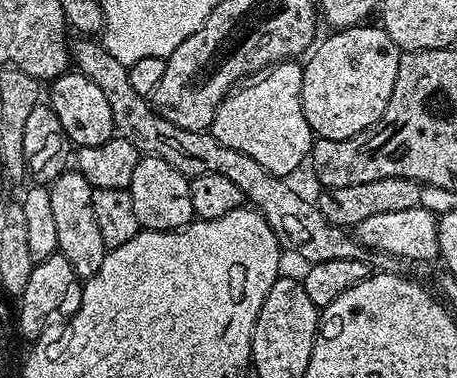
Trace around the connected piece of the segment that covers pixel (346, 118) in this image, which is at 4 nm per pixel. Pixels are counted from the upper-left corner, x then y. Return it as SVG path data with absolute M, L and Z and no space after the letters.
M360 23L350 29L328 32L328 37L324 41L322 38L306 58L299 97L315 137L349 139L373 127L385 115L385 107L389 107L401 50L382 27L371 24Z

